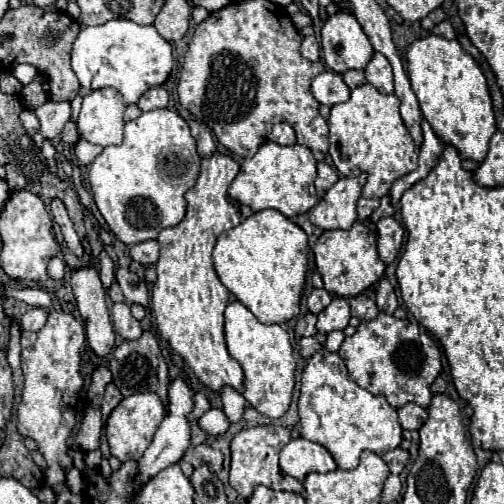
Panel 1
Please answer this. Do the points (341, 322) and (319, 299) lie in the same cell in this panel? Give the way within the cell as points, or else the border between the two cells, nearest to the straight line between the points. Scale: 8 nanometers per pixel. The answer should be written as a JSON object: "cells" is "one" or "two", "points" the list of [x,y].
{"cells":"two","points":[[317,315],[320,314],[320,312],[322,312],[324,308],[327,308],[330,305],[330,302],[332,302],[333,297]]}

